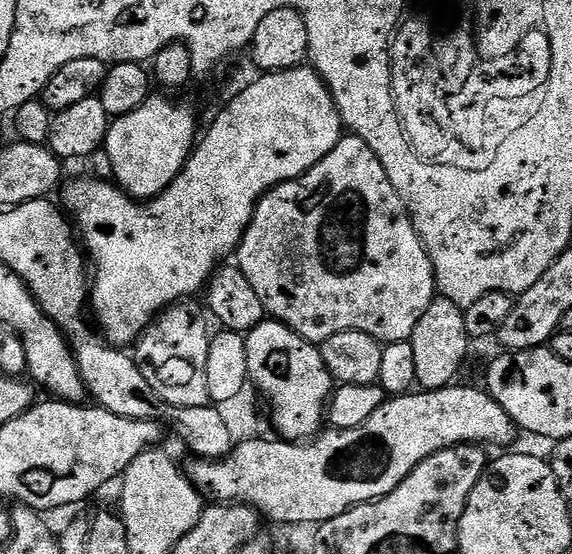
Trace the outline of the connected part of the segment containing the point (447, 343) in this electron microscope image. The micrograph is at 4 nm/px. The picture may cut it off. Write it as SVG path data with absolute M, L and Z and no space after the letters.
M437 298L430 302L430 310L422 314L418 326L414 326L411 341L414 350L414 374L421 389L447 388L457 383L456 375L464 368L468 356L470 338L466 334L464 309L454 302Z

